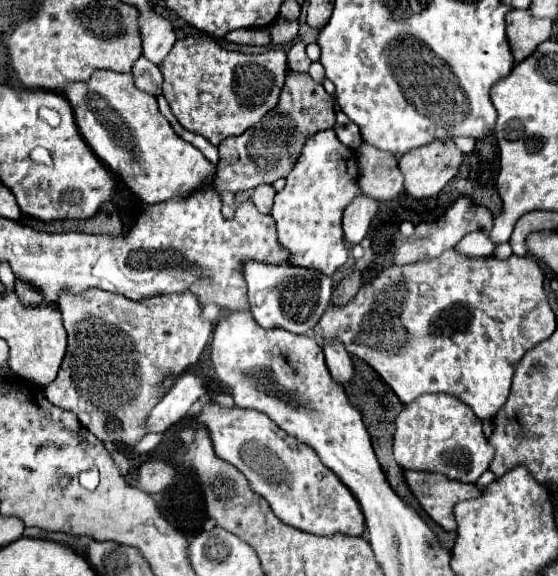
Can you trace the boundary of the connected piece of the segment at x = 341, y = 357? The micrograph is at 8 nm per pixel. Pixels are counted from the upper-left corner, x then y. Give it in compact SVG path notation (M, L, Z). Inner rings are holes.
M336 340L326 342L324 346L324 356L326 356L326 366L332 374L332 378L336 382L340 382L340 386L346 386L354 380L354 366L350 360L350 354L344 350L344 346Z

